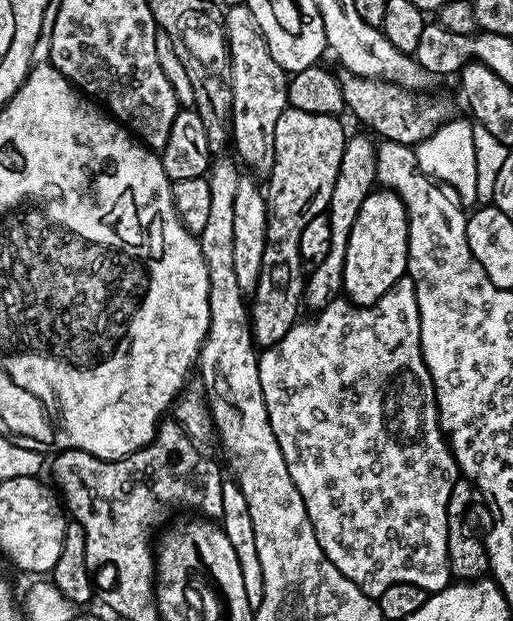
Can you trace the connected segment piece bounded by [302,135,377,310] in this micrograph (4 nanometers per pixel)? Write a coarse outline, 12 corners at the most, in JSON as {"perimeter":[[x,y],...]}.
{"perimeter":[[349,135],[326,213],[330,251],[305,309],[343,293],[346,242],[376,184],[377,141]]}

